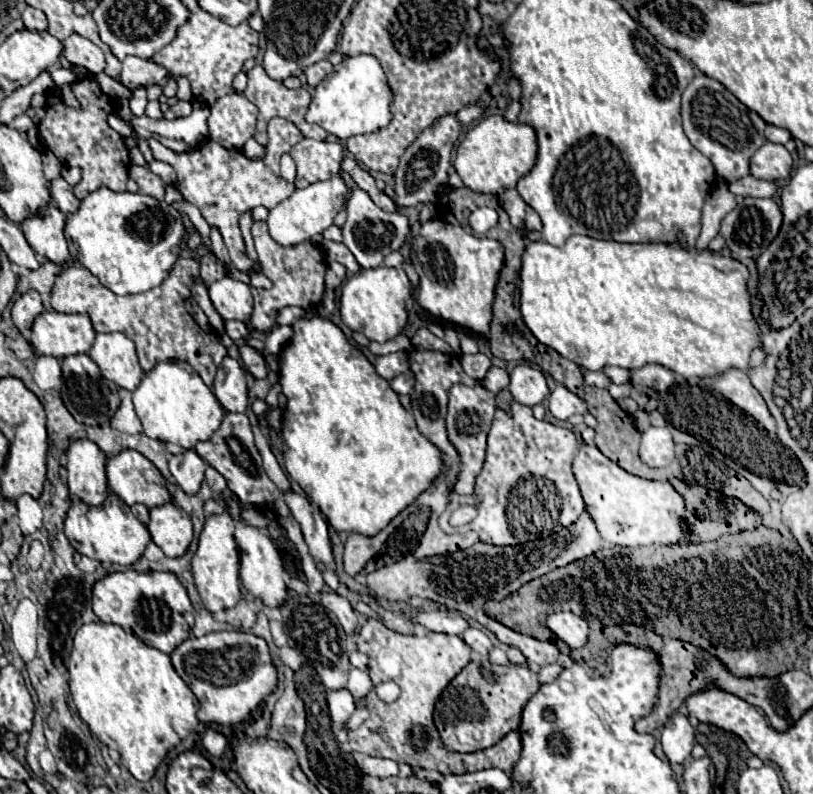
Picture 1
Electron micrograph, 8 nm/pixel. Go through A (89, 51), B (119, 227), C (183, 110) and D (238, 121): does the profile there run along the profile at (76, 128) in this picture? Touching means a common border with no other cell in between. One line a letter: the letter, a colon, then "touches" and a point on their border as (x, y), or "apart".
A: touches (82, 66)
B: touches (102, 187)
C: apart
D: apart

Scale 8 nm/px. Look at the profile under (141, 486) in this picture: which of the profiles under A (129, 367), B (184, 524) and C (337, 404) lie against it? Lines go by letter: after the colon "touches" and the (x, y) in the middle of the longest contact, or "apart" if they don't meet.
A: apart
B: touches (161, 504)
C: apart

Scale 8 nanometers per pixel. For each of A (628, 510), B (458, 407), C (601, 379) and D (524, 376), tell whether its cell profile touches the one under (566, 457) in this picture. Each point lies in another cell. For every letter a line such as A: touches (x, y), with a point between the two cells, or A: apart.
A: touches (576, 479)
B: touches (485, 451)
C: apart
D: touches (522, 403)

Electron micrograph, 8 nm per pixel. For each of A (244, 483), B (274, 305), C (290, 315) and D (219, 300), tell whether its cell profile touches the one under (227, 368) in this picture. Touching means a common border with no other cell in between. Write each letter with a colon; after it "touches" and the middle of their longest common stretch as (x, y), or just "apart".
A: touches (233, 412)
B: apart
C: apart
D: apart

